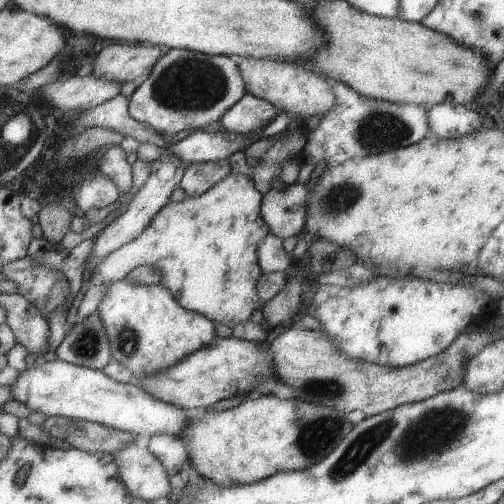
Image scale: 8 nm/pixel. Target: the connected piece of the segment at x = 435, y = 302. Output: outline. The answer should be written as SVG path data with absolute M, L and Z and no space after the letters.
M378 275L372 278L372 281L354 287L320 285L310 300L310 315L320 321L322 332L329 337L338 351L344 352L347 358L384 367L403 368L437 356L455 342L460 334L466 332L468 326L474 324L480 328L496 320L500 316L498 313L500 299L500 296L492 298L488 292L476 290L467 283L452 286L414 276L388 278Z

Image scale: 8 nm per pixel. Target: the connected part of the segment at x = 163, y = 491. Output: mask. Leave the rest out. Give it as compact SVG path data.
M129 443L112 456L120 479L134 497L144 501L160 500L174 490L162 462L146 447Z

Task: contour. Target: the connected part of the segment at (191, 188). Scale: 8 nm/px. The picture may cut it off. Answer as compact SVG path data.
M229 158L208 163L189 164L180 182L187 197L205 194L212 186L231 174Z

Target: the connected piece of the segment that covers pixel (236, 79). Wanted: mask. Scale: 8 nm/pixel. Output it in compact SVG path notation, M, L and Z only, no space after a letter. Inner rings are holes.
M170 49L155 63L148 79L129 98L129 114L164 139L172 141L219 122L246 93L240 70L230 57Z

